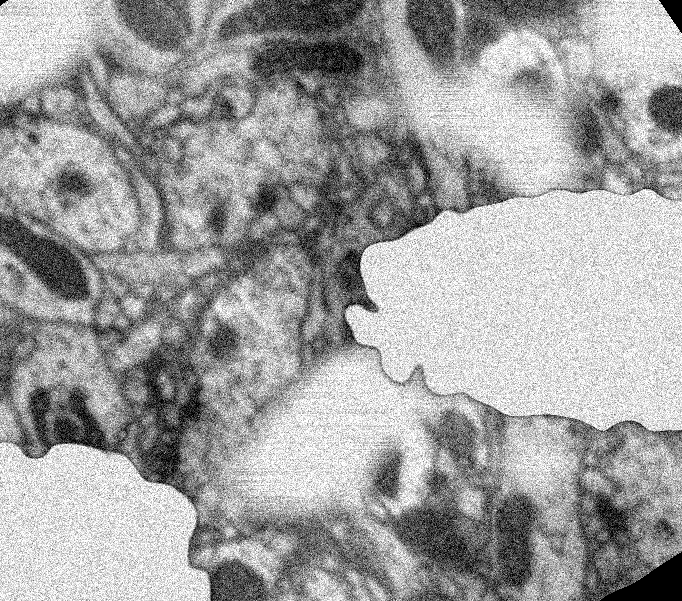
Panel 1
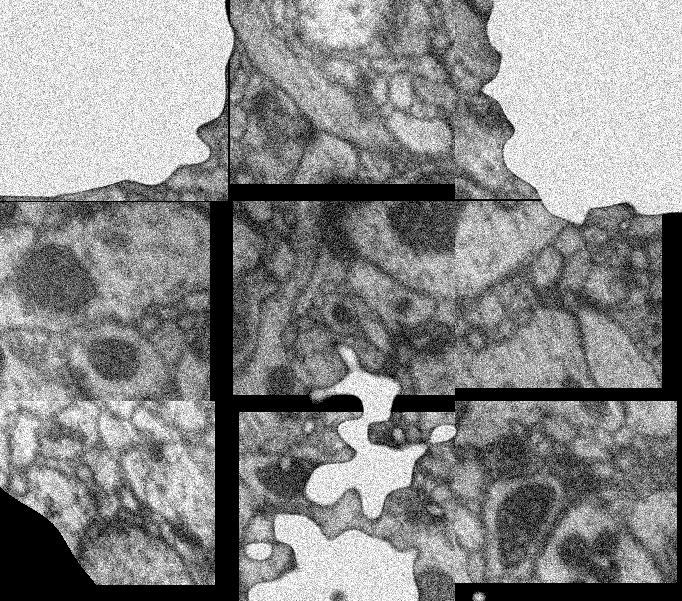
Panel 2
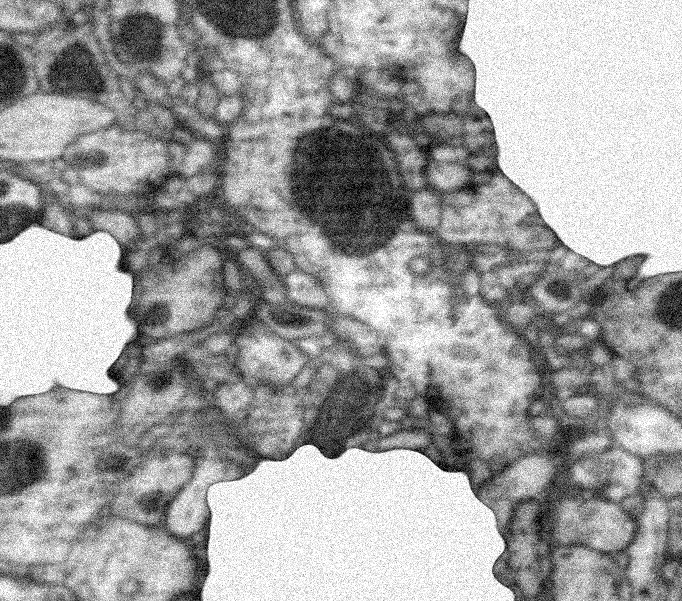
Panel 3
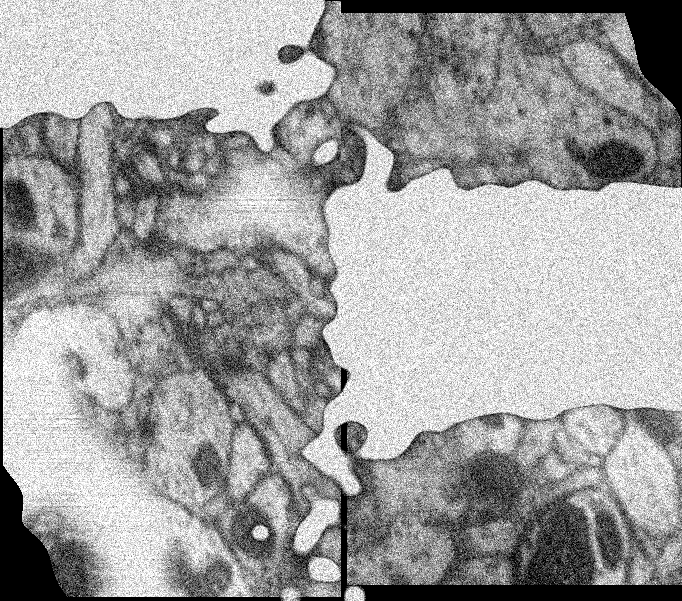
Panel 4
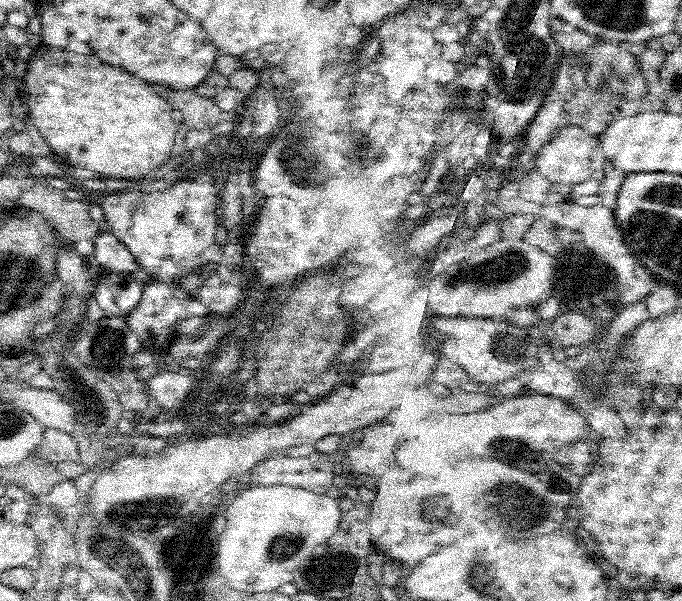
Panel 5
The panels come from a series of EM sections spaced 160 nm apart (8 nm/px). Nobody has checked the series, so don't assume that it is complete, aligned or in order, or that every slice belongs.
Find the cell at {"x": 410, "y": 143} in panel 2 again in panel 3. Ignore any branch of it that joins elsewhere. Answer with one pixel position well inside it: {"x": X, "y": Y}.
{"x": 451, "y": 177}

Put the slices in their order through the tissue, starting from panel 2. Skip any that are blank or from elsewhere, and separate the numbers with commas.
2, 3, 4, 5, 1

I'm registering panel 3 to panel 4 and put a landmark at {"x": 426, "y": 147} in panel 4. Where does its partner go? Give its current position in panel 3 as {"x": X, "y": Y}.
{"x": 444, "y": 168}

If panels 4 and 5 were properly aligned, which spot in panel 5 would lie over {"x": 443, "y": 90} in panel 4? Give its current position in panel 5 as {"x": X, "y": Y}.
{"x": 184, "y": 81}

